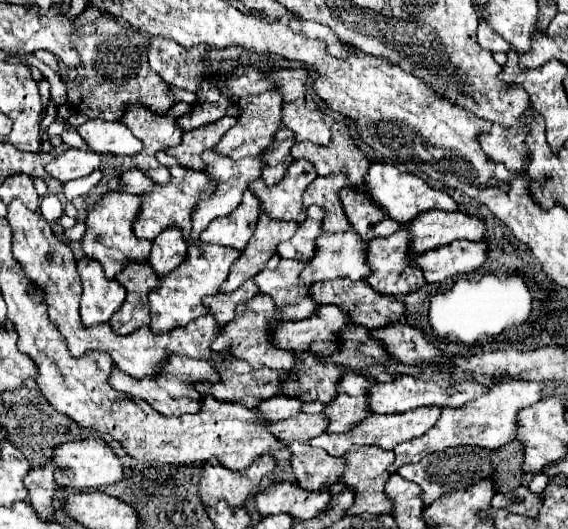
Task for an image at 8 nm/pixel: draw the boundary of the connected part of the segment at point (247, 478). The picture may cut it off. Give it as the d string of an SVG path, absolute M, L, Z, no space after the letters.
M259 456L251 466L243 470L227 470L219 466L215 458L203 462L199 474L197 496L205 506L215 506L219 500L227 500L229 506L243 506L247 496L259 486L261 478L271 474L275 460L271 456Z

